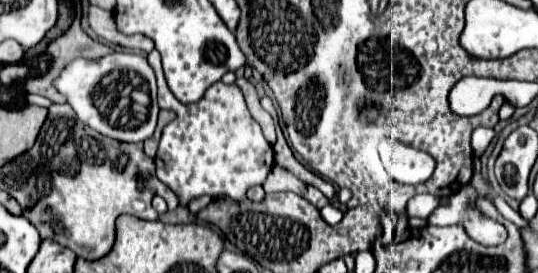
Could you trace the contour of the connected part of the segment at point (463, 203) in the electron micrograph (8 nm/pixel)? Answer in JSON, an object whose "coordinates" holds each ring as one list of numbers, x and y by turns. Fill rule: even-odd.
{"coordinates":[[464,186,460,192,452,194,448,204,438,206,430,216,428,224,436,226,462,226,472,240,484,246,496,246,506,240,506,228,500,222,488,218,482,214,476,206,476,202,482,198,482,194,472,186]]}

